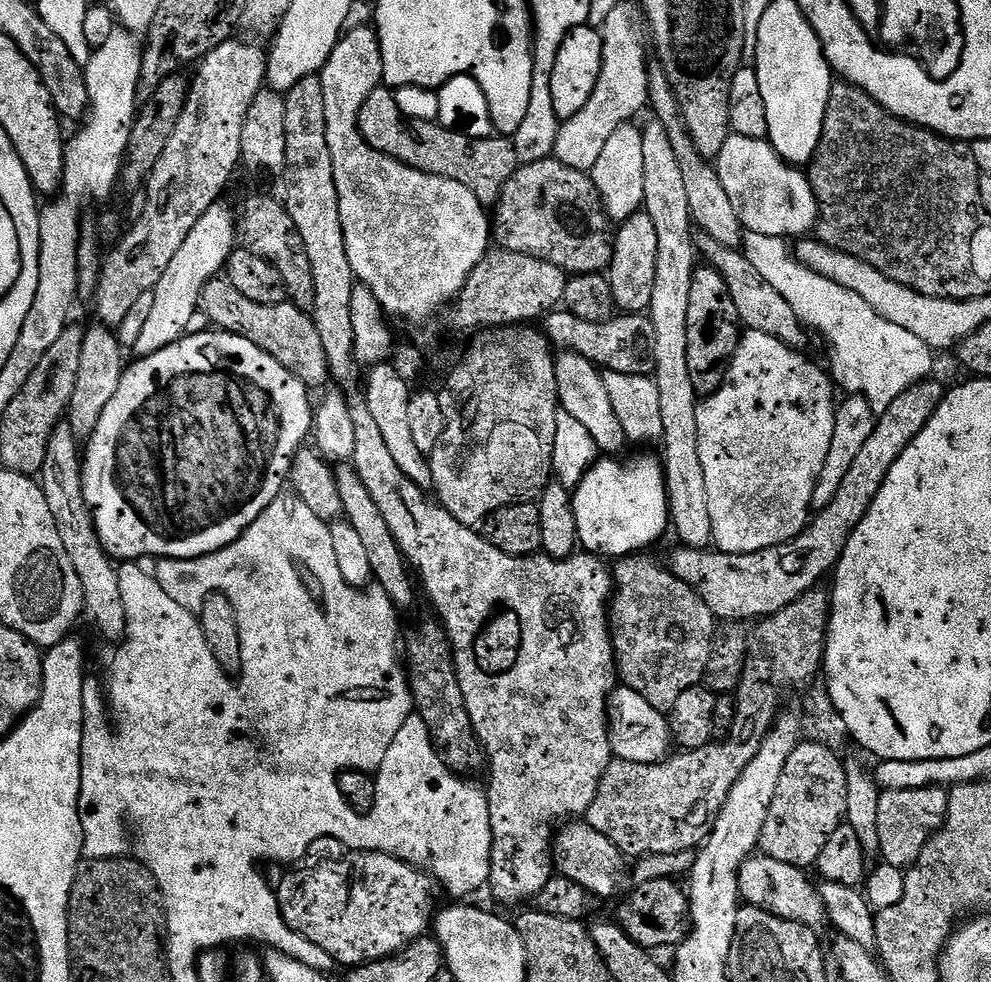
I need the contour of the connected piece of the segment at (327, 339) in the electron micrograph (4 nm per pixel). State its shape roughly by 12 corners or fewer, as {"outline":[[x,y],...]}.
{"outline":[[319,75],[286,102],[286,207],[314,273],[328,374],[362,384]]}

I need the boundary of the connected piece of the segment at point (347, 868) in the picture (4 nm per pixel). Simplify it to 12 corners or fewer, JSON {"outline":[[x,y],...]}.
{"outline":[[355,851],[284,876],[286,926],[329,961],[397,955],[438,908],[429,873]]}

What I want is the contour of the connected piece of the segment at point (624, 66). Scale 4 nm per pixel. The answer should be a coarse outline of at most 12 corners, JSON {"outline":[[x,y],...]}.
{"outline":[[619,2],[590,102],[554,153],[591,173],[606,142],[649,107],[641,9]]}

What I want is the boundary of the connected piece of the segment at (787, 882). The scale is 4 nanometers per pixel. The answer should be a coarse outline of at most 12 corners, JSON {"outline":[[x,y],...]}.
{"outline":[[763,854],[740,868],[740,898],[820,930],[809,873]]}

